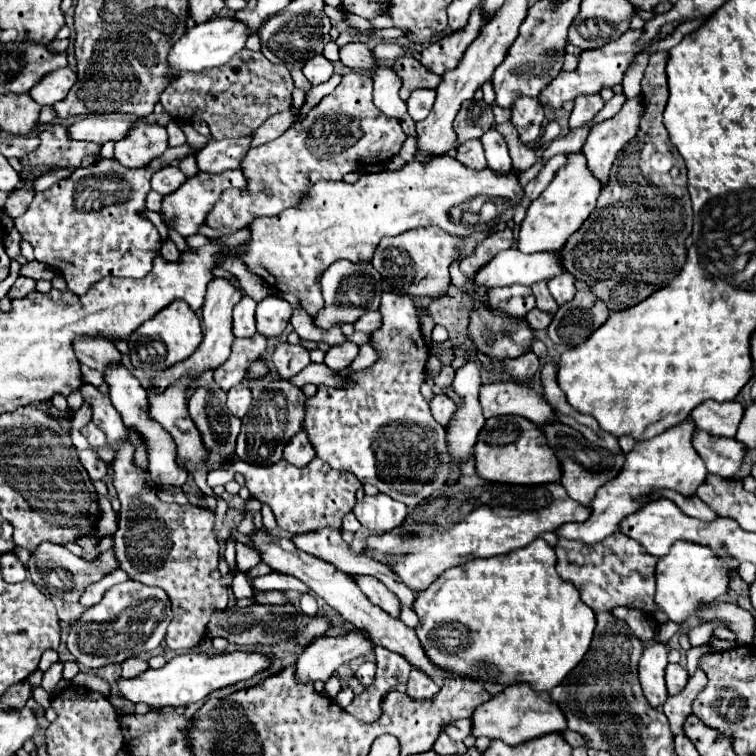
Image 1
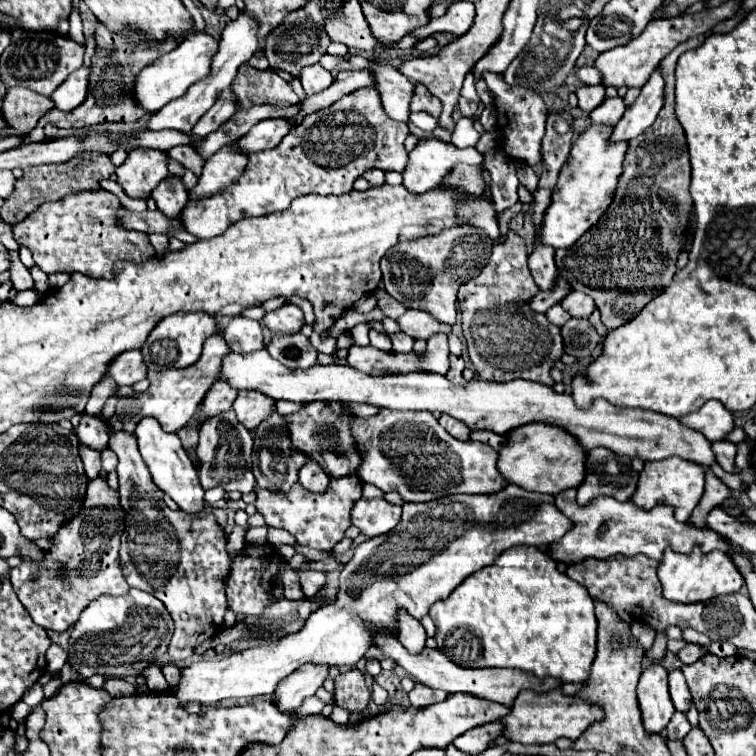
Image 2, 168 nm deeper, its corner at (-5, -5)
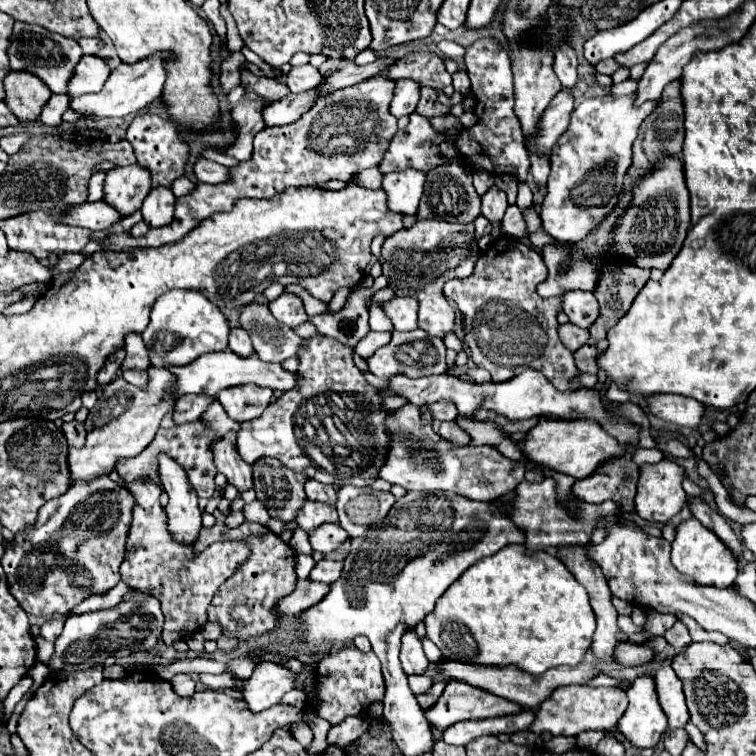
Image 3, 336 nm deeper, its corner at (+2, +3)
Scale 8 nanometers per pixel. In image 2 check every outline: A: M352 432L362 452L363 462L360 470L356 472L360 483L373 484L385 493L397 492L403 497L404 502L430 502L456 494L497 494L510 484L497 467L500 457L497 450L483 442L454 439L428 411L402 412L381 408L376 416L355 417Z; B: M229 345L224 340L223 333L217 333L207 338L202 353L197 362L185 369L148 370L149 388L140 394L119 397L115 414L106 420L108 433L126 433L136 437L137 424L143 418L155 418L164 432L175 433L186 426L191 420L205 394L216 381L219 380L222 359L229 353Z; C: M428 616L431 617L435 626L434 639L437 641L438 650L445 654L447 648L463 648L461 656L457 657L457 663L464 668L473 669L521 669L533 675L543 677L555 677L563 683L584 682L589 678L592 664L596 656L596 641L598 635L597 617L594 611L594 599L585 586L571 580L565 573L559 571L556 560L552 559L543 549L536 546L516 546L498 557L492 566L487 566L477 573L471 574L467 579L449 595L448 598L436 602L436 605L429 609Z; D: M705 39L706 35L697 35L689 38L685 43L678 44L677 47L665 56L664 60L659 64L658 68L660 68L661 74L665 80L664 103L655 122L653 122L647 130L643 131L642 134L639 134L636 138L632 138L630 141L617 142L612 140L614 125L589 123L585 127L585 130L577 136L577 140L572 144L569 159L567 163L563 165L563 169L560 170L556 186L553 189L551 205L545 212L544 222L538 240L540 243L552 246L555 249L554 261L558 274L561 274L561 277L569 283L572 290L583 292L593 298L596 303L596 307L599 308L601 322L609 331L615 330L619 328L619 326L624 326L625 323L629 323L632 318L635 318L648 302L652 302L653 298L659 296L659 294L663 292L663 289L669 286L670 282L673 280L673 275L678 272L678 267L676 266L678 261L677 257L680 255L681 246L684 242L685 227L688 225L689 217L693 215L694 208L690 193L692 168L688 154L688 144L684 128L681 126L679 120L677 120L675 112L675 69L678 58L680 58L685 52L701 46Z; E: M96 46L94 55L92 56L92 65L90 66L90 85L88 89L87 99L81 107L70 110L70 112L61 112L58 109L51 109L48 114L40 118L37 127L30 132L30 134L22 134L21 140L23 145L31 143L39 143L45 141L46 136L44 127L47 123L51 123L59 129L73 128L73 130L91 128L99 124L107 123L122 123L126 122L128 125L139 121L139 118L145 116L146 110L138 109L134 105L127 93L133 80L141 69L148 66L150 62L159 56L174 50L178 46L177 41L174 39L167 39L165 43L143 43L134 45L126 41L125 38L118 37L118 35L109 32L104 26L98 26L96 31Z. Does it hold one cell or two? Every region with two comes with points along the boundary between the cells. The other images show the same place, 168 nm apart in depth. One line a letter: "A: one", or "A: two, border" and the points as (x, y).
A: one
B: one
C: one
D: two, border (629, 141), (612, 202), (596, 222), (573, 243), (566, 248), (560, 247), (555, 249)
E: one

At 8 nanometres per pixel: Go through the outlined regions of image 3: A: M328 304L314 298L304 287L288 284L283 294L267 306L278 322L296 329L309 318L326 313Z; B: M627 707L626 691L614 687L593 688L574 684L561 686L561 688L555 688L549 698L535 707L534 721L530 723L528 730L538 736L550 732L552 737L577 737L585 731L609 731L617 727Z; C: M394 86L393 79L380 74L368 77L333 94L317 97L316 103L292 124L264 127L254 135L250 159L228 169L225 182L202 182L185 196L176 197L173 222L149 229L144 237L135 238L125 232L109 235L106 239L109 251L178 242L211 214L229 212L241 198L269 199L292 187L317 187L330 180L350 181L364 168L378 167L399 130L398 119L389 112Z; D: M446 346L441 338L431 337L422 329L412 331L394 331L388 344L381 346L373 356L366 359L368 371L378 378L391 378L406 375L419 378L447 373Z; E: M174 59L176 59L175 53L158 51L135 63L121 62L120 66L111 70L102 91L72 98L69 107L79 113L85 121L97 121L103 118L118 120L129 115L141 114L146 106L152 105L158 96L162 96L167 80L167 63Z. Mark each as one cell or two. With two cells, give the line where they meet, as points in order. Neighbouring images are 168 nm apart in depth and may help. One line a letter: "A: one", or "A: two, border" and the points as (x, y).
A: two, border (284, 291), (294, 293), (301, 300), (303, 309), (309, 317)
B: one
C: one
D: one
E: one

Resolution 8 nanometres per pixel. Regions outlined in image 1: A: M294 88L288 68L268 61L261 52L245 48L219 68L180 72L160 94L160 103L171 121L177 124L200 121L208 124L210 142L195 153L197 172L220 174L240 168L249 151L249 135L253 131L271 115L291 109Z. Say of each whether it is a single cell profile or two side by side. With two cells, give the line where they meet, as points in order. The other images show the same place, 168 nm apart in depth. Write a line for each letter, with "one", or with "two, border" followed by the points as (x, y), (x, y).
A: two, border (248, 137), (229, 138), (211, 138)

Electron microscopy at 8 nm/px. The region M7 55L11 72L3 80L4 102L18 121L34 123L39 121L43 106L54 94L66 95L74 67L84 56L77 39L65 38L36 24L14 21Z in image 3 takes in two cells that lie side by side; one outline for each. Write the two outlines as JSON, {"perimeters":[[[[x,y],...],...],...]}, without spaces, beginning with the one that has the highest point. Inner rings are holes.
{"perimeters":[[[[14,21],[13,29],[14,32],[11,33],[7,46],[10,70],[34,74],[34,77],[42,80],[52,93],[66,95],[74,67],[85,55],[77,39],[65,38],[42,26],[20,21]]],[[[24,71],[8,72],[3,80],[4,102],[18,121],[34,123],[39,121],[43,106],[52,97],[46,84]]]]}

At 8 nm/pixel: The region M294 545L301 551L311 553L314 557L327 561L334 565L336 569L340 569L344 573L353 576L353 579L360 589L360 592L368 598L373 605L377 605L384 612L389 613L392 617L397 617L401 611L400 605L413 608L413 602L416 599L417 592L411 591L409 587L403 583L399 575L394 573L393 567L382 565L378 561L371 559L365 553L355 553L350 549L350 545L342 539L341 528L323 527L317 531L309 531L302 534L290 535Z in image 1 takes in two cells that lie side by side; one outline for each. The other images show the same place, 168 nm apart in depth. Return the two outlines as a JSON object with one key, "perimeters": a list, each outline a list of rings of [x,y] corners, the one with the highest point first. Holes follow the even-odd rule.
{"perimeters":[[[[323,527],[317,531],[290,535],[290,538],[294,545],[301,551],[306,551],[314,555],[314,557],[318,557],[318,559],[331,563],[336,569],[340,569],[340,571],[348,575],[371,575],[376,577],[381,583],[384,583],[384,586],[387,587],[391,593],[394,593],[394,595],[398,597],[402,605],[413,608],[413,602],[416,599],[417,592],[411,591],[409,587],[403,583],[399,575],[394,573],[393,567],[382,565],[382,563],[374,561],[374,559],[371,559],[371,557],[365,555],[365,553],[355,553],[355,551],[352,551],[350,545],[342,539],[341,528]]],[[[356,575],[353,576],[353,579],[360,589],[360,592],[362,592],[373,605],[377,605],[377,607],[380,607],[380,609],[389,613],[392,617],[398,618],[399,612],[401,611],[400,600],[384,586],[384,583],[381,583],[379,579],[371,575]]]]}

